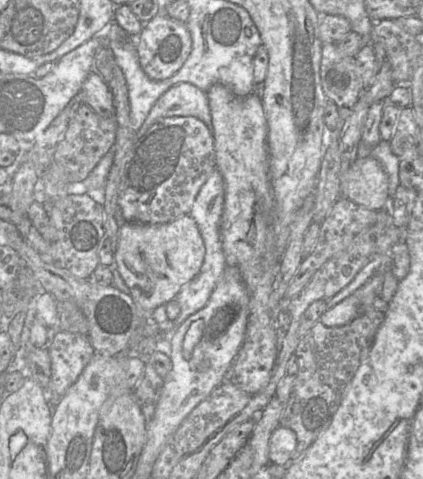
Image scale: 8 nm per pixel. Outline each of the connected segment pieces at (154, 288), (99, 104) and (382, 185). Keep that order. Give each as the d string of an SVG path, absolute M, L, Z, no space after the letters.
M185 214L164 223L124 223L119 231L115 267L143 316L151 317L157 306L175 299L176 294L199 273L204 257L205 245L198 226L189 214Z
M92 71L83 83L83 103L90 106L103 118L115 117L115 107L109 84L102 77Z
M373 157L357 158L341 177L341 195L370 210L387 209L391 198L388 191L388 177Z

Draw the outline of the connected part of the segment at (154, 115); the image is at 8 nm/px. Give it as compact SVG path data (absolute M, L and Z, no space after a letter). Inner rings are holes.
M182 82L170 87L157 99L137 131L138 136L143 135L158 119L173 116L196 117L212 131L212 118L207 92L191 83Z

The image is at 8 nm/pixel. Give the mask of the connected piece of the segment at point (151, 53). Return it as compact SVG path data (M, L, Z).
M162 5L160 11L150 21L143 23L141 32L135 38L135 46L139 57L139 63L144 72L152 79L163 80L171 77L182 67L191 52L192 39L186 23L169 17L163 11Z

